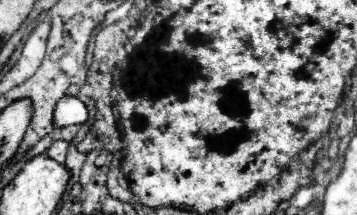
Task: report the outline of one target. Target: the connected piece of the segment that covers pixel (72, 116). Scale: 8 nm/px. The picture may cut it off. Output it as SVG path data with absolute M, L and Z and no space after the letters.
M65 96L55 106L55 126L85 124L87 118L89 118L87 106L79 98L75 98L75 96Z

